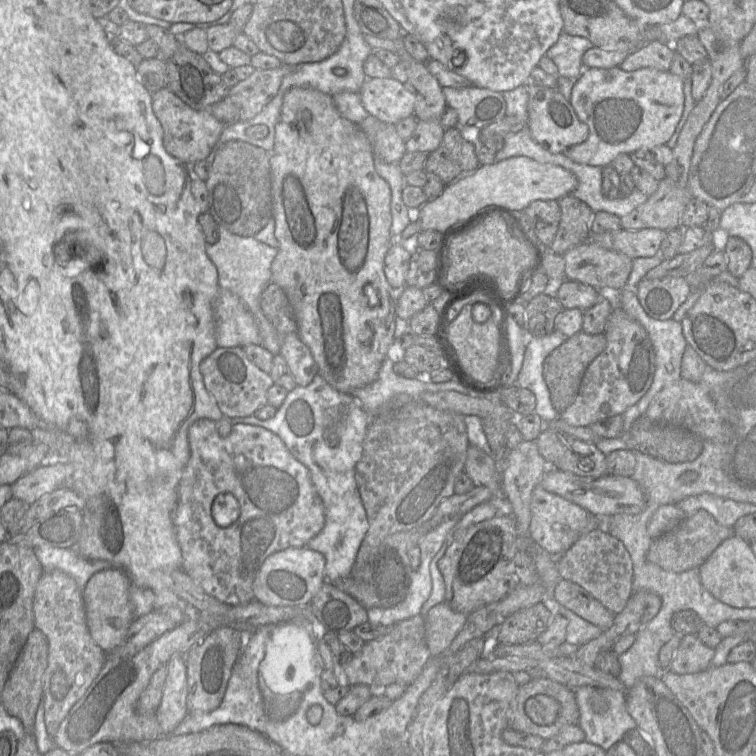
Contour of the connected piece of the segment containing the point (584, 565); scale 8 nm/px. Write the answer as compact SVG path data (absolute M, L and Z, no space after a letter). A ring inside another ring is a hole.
M593 529L579 539L556 560L562 579L572 581L601 602L614 615L620 613L633 593L633 563L624 544L607 531Z

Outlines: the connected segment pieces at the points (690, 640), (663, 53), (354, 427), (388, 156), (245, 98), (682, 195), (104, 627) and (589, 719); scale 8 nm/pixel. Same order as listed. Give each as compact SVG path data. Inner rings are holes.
M696 635L683 636L678 649L669 665L676 674L692 674L711 667L715 649L705 645Z
M654 40L631 52L620 64L620 68L624 71L635 71L650 67L660 71L668 71L675 53L673 45Z
M319 373L309 387L304 387L295 387L296 400L292 401L296 401L296 405L288 411L285 411L284 400L276 414L268 420L259 420L252 415L231 419L231 424L255 425L271 431L283 441L289 452L307 467L324 506L325 525L306 547L324 555L326 580L339 582L350 575L362 540L369 529L355 479L355 468L362 457L370 415L353 396L333 388Z
M368 116L359 125L367 136L374 156L386 163L398 163L406 153L405 141L397 134L395 125Z
M282 64L274 69L255 69L248 78L231 87L228 97L240 110L239 121L257 115L276 96L283 78L294 67Z
M665 177L645 203L621 217L622 229L657 228L670 231L679 228L681 215L690 198L687 187L680 187L672 179Z
M110 568L93 574L84 589L83 600L90 635L106 654L124 641L135 619L130 601L130 587L129 577L123 570Z
M581 686L575 689L576 702L580 712L578 726L585 733L586 742L600 746L607 751L624 734L636 729L636 721L626 709L626 694L621 691ZM593 696L603 696L608 704L604 713L597 713L591 707Z

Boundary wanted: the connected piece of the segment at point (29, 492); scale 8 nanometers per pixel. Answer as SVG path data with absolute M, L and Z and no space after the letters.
M69 462L40 465L11 485L12 496L30 505L68 483L73 472L74 467Z

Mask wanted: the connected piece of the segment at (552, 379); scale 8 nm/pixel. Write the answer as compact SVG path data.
M583 331L569 337L552 351L543 363L543 378L550 392L550 400L558 413L569 407L576 398L582 378L589 364L607 346L605 334L589 335Z

